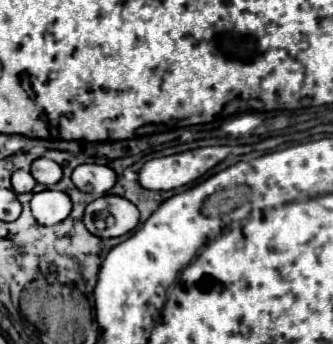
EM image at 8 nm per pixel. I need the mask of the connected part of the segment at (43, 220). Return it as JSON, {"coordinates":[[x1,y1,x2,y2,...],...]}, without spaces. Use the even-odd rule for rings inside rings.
{"coordinates":[[60,190,36,192,30,206,32,206,32,216,44,226,58,224,58,222,66,220,72,212,70,196]]}

